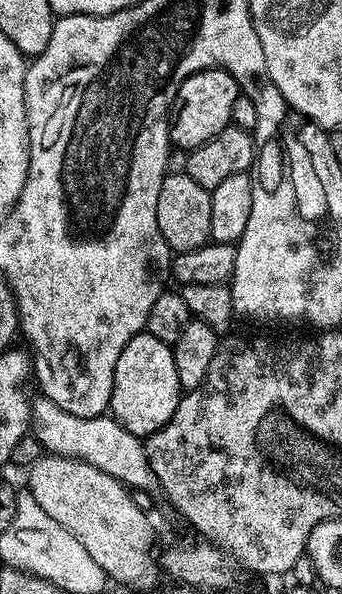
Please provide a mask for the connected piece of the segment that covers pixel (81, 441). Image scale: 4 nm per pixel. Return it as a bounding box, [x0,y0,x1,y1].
[29,396,159,491]

